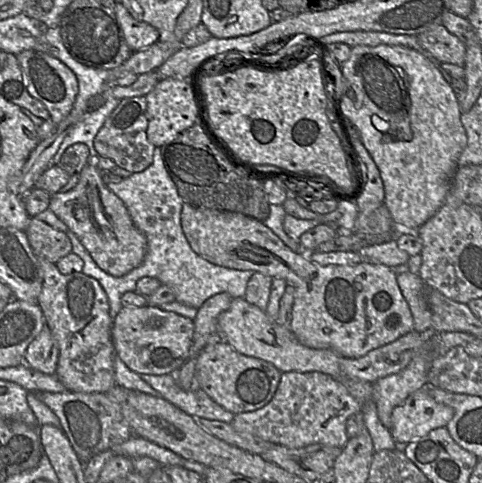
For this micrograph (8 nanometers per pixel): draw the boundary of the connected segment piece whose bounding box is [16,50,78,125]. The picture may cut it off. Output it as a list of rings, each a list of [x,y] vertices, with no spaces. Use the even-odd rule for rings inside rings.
[[[24,50],[17,54],[16,58],[29,94],[45,105],[50,119],[58,125],[68,116],[74,105],[78,93],[76,75],[59,59],[44,52]]]

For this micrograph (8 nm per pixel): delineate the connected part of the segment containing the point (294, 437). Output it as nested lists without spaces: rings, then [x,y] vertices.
[[[320,372],[282,373],[278,388],[272,400],[263,408],[234,416],[231,426],[239,433],[246,433],[264,441],[287,448],[302,448],[311,444],[344,448],[348,441],[346,421],[361,413],[362,405],[348,392],[346,387],[329,375]]]

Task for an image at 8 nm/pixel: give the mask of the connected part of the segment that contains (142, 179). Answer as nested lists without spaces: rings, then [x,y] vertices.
[[[155,147],[153,161],[147,169],[132,173],[120,183],[110,183],[107,188],[124,203],[134,225],[147,239],[147,252],[143,262],[122,277],[111,276],[97,266],[72,231],[69,230],[66,235],[71,241],[72,253],[83,261],[81,273],[96,279],[105,291],[112,321],[122,308],[122,295],[126,292],[135,292],[137,281],[143,277],[157,279],[162,285],[173,290],[176,302],[195,309],[199,309],[207,299],[219,293],[227,293],[232,299],[244,297],[253,271],[235,270],[212,264],[190,247],[181,227],[181,210],[184,202],[164,167],[160,147]]]

